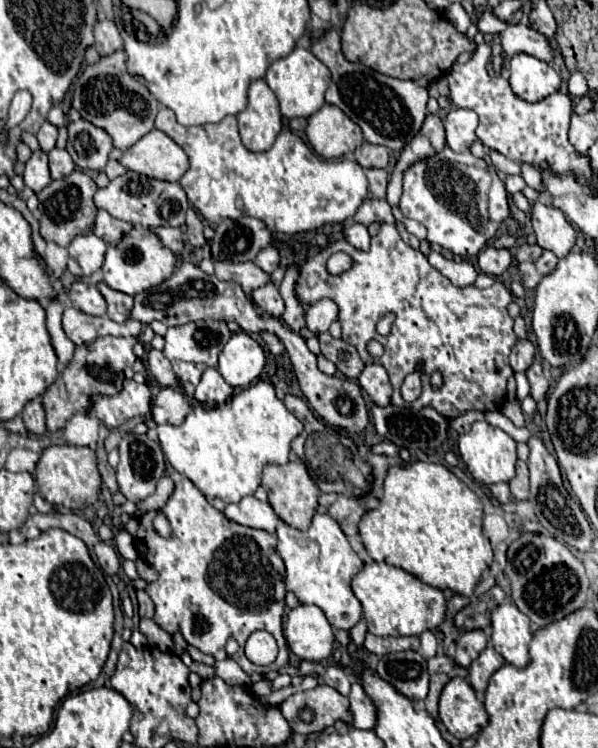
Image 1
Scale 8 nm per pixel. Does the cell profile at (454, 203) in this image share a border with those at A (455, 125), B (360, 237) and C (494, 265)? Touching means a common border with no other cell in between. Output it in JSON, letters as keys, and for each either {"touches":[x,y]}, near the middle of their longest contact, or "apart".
{"A":{"touches":[455,151]},"B":"apart","C":{"touches":[481,249]}}

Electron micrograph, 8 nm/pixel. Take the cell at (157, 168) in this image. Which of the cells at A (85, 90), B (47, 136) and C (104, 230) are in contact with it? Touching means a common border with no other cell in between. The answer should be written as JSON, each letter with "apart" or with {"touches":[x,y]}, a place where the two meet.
{"A":{"touches":[139,139]},"B":"apart","C":"apart"}

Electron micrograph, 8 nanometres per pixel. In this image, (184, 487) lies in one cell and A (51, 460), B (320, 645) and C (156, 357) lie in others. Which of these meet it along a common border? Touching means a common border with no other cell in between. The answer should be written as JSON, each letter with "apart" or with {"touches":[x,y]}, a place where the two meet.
{"A":"apart","B":{"touches":[283,633]},"C":"apart"}

